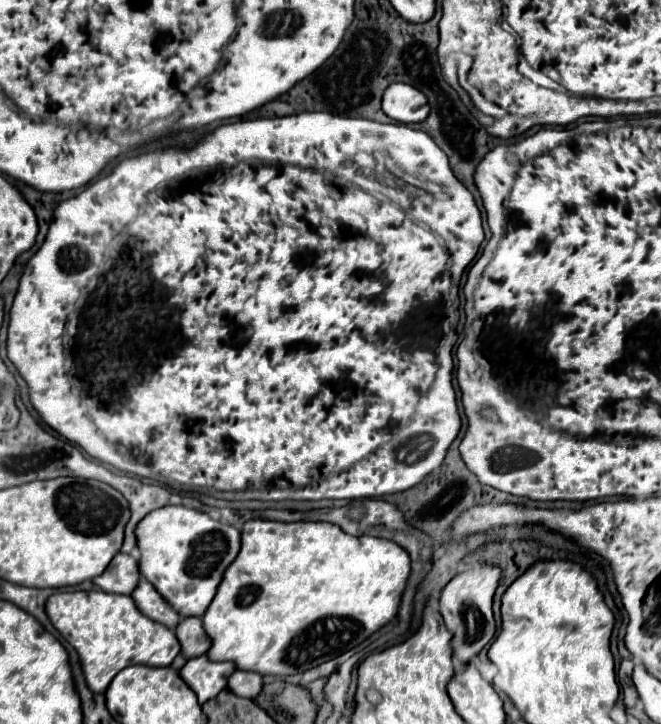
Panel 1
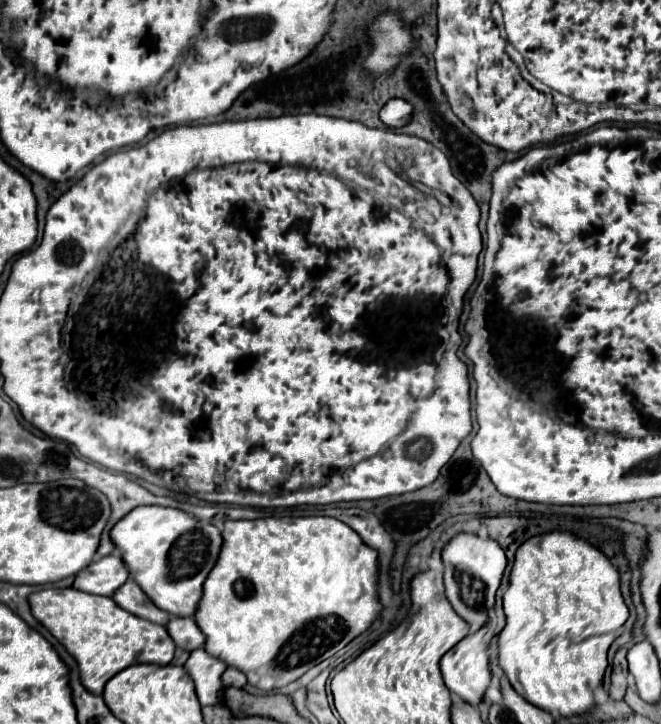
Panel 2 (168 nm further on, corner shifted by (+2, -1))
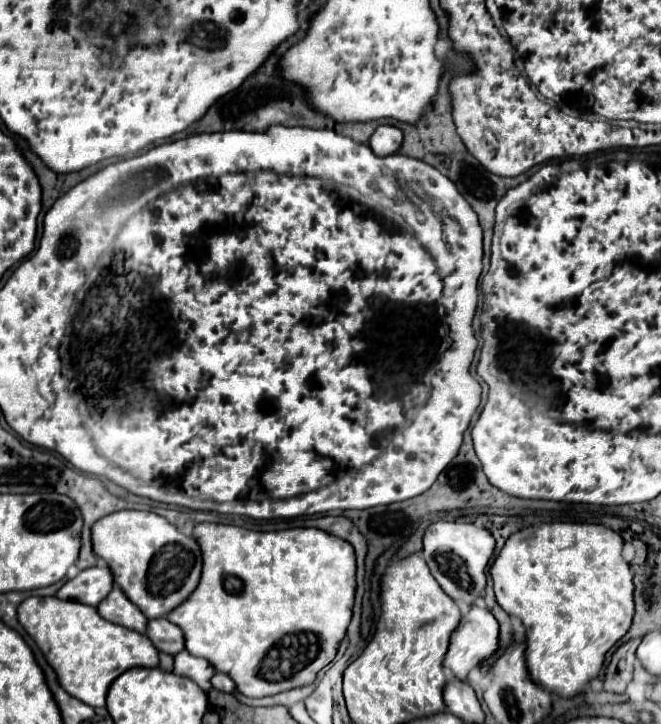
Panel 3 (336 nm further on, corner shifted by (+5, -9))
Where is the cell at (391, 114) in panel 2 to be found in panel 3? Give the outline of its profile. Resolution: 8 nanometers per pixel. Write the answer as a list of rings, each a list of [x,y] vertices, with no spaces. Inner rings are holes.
[[[379,125],[367,141],[367,145],[379,157],[387,157],[387,155],[397,153],[401,143],[403,143],[403,133],[401,133],[401,129],[393,127],[393,125]]]

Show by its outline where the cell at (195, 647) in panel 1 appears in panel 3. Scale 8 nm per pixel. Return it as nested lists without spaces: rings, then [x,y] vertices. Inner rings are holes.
[[[165,617],[151,619],[145,635],[153,641],[153,645],[161,653],[175,655],[175,653],[179,653],[179,651],[185,649],[185,641],[183,641],[181,629],[177,625],[173,625],[173,623],[169,623]]]

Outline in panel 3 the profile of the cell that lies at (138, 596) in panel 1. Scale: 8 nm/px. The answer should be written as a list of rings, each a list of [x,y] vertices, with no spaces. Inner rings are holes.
[[[115,585],[111,589],[111,593],[105,597],[105,601],[101,601],[101,605],[97,605],[99,615],[103,615],[103,619],[123,625],[127,629],[135,629],[137,633],[145,633],[145,625],[147,625],[147,617],[137,609],[137,605],[133,605],[125,593]]]

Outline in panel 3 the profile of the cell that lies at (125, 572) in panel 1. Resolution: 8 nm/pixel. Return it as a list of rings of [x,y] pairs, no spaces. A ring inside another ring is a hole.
[[[95,565],[85,571],[79,571],[73,579],[67,579],[65,585],[57,591],[57,597],[97,607],[111,589],[113,577],[109,567]]]

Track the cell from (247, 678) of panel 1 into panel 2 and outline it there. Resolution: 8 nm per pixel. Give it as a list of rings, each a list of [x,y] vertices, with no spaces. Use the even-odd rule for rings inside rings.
[[[228,667],[224,671],[224,675],[222,675],[222,681],[224,681],[226,687],[244,687],[246,685],[246,675],[242,671],[238,671],[238,669]]]

